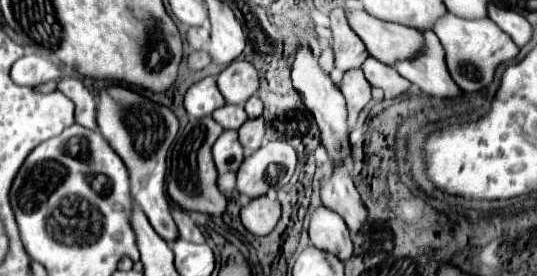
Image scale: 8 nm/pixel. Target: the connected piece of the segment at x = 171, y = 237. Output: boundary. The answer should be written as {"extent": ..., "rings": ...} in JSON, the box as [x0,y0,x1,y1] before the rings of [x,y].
{"extent":[98,85,178,241],"rings":[[[114,85],[100,93],[98,97],[98,129],[102,137],[110,143],[110,147],[118,153],[118,157],[124,161],[128,175],[130,175],[130,191],[134,201],[140,205],[140,209],[150,219],[150,225],[164,241],[176,241],[178,229],[170,215],[168,203],[166,203],[166,153],[172,145],[176,133],[178,133],[178,119],[176,115],[158,103],[152,103],[150,99],[138,95],[136,91]]]}

